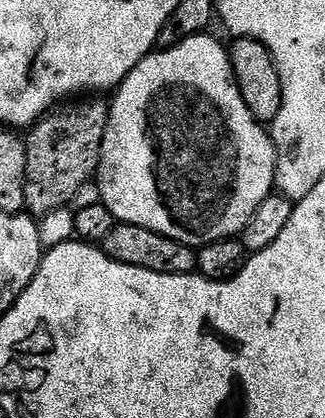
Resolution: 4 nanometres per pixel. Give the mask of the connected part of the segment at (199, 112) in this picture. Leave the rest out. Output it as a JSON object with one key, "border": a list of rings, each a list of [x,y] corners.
{"border":[[[210,32],[194,34],[185,38],[180,44],[163,50],[155,49],[147,58],[142,58],[140,64],[132,68],[126,79],[117,87],[109,103],[110,119],[108,128],[104,132],[102,141],[102,155],[98,161],[96,181],[101,194],[101,203],[112,212],[112,216],[119,222],[136,224],[140,228],[148,228],[152,232],[160,232],[160,236],[168,236],[186,246],[201,248],[213,242],[225,242],[241,235],[243,228],[252,220],[256,208],[264,204],[264,200],[275,189],[274,177],[276,176],[276,160],[278,150],[274,146],[271,131],[263,123],[257,122],[248,112],[248,104],[244,104],[244,96],[240,96],[240,88],[236,84],[234,69],[230,63],[230,52],[225,45],[221,46]]]}

